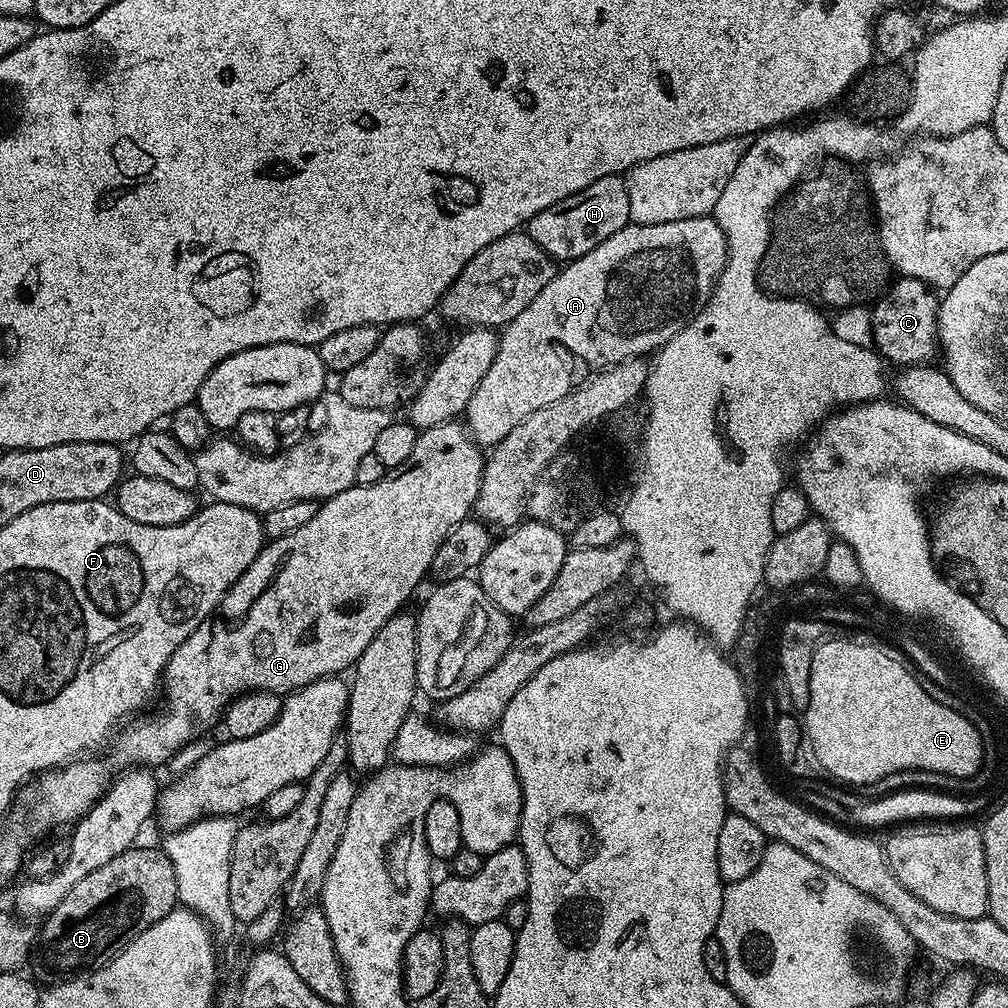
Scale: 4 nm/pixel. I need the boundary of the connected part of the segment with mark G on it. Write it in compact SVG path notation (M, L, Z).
M449 422L423 429L418 442L414 442L414 451L410 453L410 458L406 458L406 462L402 462L402 466L391 469L381 480L374 482L374 486L356 484L342 490L341 493L334 494L317 507L314 518L310 518L310 522L306 522L306 526L298 526L298 530L294 530L294 534L286 534L286 538L268 540L264 549L258 554L258 558L254 558L254 562L250 562L250 566L240 575L238 582L234 582L234 586L230 586L230 590L222 598L218 614L204 620L198 626L198 630L194 630L194 634L190 634L190 638L186 638L186 642L182 642L182 646L178 646L178 650L174 650L170 662L164 667L162 677L164 709L154 713L153 716L141 715L136 718L141 718L141 720L133 719L126 726L129 727L121 734L120 741L117 742L116 749L112 752L112 760L117 764L117 769L123 770L129 766L167 765L172 757L177 752L181 752L187 744L199 741L200 735L207 728L212 728L215 724L217 727L224 709L237 696L243 696L246 692L287 694L315 680L323 680L326 676L344 674L340 672L346 671L347 668L349 671L362 654L362 650L366 650L366 646L370 646L370 642L374 642L374 634L378 634L378 630L382 630L382 626L386 626L390 617L395 616L407 605L404 603L411 598L412 591L420 584L420 579L429 575L434 562L434 554L438 554L438 546L442 546L442 538L446 538L446 534L450 534L450 530L454 530L454 526L458 526L458 522L469 519L470 513L476 506L485 459L486 456L481 445L469 436L468 429L463 423Z

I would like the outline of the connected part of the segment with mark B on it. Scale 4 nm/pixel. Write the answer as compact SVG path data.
M140 847L128 848L118 854L118 858L110 858L106 866L98 866L94 874L86 874L86 878L82 878L82 882L78 882L78 886L74 886L74 890L70 890L62 902L58 902L55 910L48 913L43 921L44 929L41 927L38 932L38 955L30 964L31 975L41 985L51 986L65 979L66 974L83 974L101 964L107 964L134 937L154 926L154 922L169 916L172 909L177 907L178 882L170 858L159 847Z

